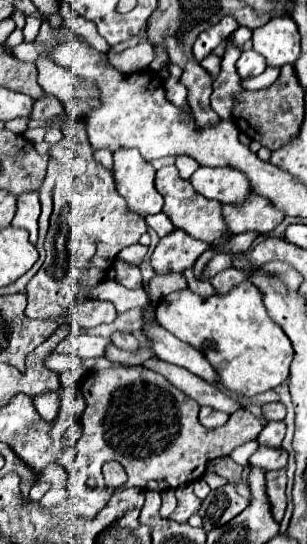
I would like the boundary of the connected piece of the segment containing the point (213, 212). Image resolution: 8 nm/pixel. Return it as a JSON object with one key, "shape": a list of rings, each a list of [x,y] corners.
{"shape":[[[164,166],[156,172],[156,190],[164,198],[162,212],[172,220],[172,224],[176,228],[184,230],[188,236],[192,236],[196,240],[210,244],[212,248],[224,246],[228,242],[228,230],[226,230],[226,222],[224,222],[222,208],[220,208],[218,200],[208,200],[208,198],[196,194],[192,184],[188,180],[180,178],[176,166]]]}

